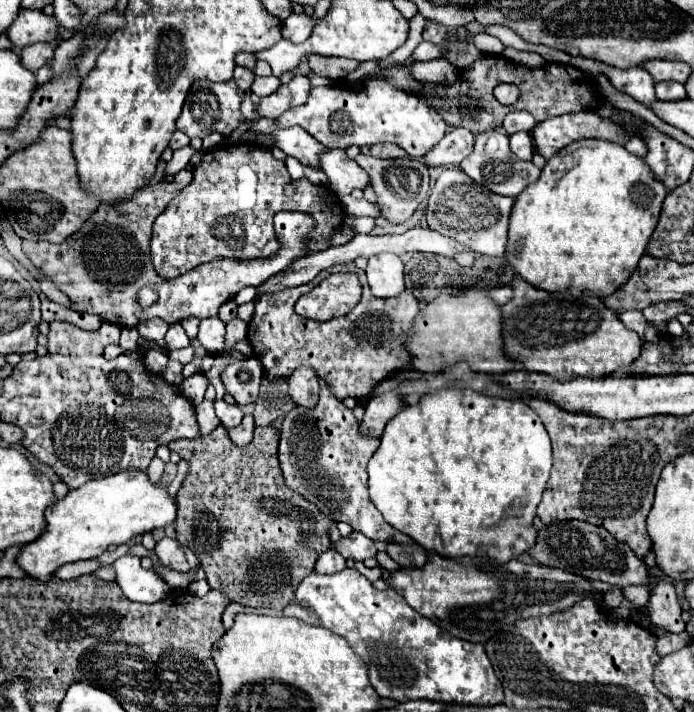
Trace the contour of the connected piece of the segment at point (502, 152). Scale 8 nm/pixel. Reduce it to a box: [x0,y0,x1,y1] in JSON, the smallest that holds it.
[461,129,541,197]

